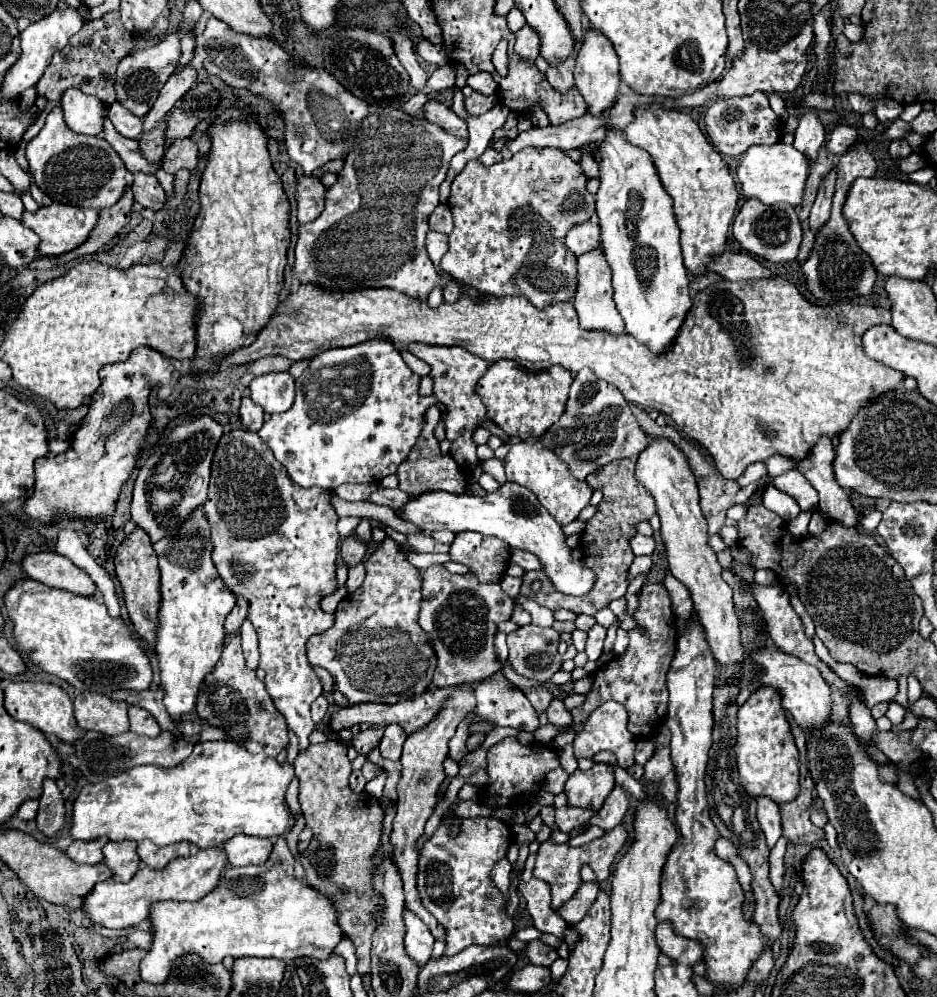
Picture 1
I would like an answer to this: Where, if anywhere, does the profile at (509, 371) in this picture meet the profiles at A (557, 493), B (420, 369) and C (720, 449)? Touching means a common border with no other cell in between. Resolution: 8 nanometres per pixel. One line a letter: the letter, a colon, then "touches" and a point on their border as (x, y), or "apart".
A: touches (530, 442)
B: apart
C: touches (532, 370)

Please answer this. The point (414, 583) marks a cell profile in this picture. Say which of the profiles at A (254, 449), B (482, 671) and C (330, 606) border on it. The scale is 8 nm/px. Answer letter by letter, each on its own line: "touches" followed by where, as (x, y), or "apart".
A: touches (315, 635)
B: touches (425, 631)
C: touches (339, 603)

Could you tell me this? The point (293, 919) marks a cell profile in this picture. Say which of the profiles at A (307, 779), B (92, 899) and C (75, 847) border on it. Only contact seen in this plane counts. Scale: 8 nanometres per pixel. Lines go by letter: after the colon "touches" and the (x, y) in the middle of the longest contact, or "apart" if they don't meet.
A: touches (330, 903)
B: touches (187, 900)
C: apart

